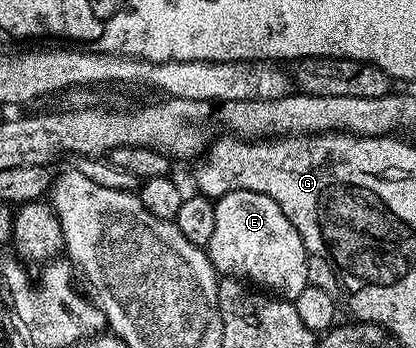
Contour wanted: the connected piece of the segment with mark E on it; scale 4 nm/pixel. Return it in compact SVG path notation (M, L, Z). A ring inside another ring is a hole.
M227 191L227 195L213 201L213 206L215 231L211 234L211 243L207 247L207 252L218 274L244 279L282 299L297 297L299 291L309 286L307 263L310 252L306 249L303 239L299 239L299 231L291 227L291 219L283 215L275 199L267 199L267 195L259 195L259 191Z

